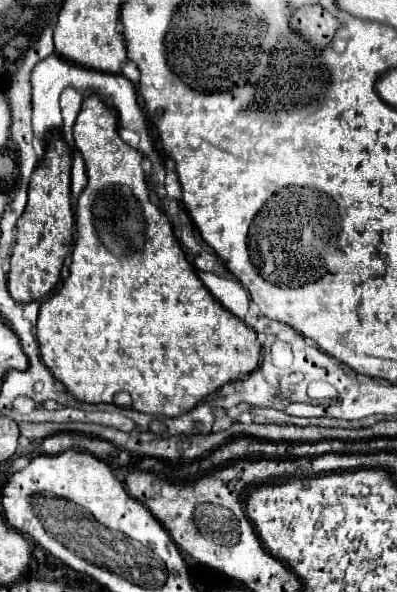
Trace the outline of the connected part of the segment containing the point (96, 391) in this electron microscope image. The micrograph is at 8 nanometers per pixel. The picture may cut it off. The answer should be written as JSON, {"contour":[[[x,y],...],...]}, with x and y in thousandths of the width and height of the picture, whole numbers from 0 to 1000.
{"contour":[[[217,162],[212,166],[207,186],[202,186],[191,213],[186,213],[186,236],[191,236],[191,250],[207,260],[212,277],[217,277],[222,311],[217,311],[212,324],[202,328],[202,338],[191,348],[191,416],[181,426],[176,466],[166,470],[156,490],[146,490],[131,503],[121,503],[101,514],[101,530],[96,530],[96,547],[91,547],[91,571],[101,581],[101,601],[106,601],[111,615],[121,618],[121,625],[136,632],[136,639],[151,642],[166,652],[166,659],[202,679],[282,682],[282,669],[302,659],[317,659],[332,669],[332,693],[348,693],[363,699],[453,703],[453,699],[484,693],[489,686],[499,686],[504,679],[514,679],[519,672],[529,672],[529,666],[549,662],[559,652],[599,642],[610,632],[635,632],[655,615],[660,584],[645,571],[645,561],[630,561],[625,551],[615,547],[615,541],[569,527],[569,520],[559,520],[529,500],[529,493],[509,483],[489,453],[474,446],[458,416],[438,402],[438,389],[433,389],[428,372],[418,368],[408,351],[378,334],[378,321],[373,321],[368,297],[358,287],[358,260],[302,236],[297,199],[287,196],[287,186],[267,182],[267,176],[257,169],[247,169],[247,162]]]}

